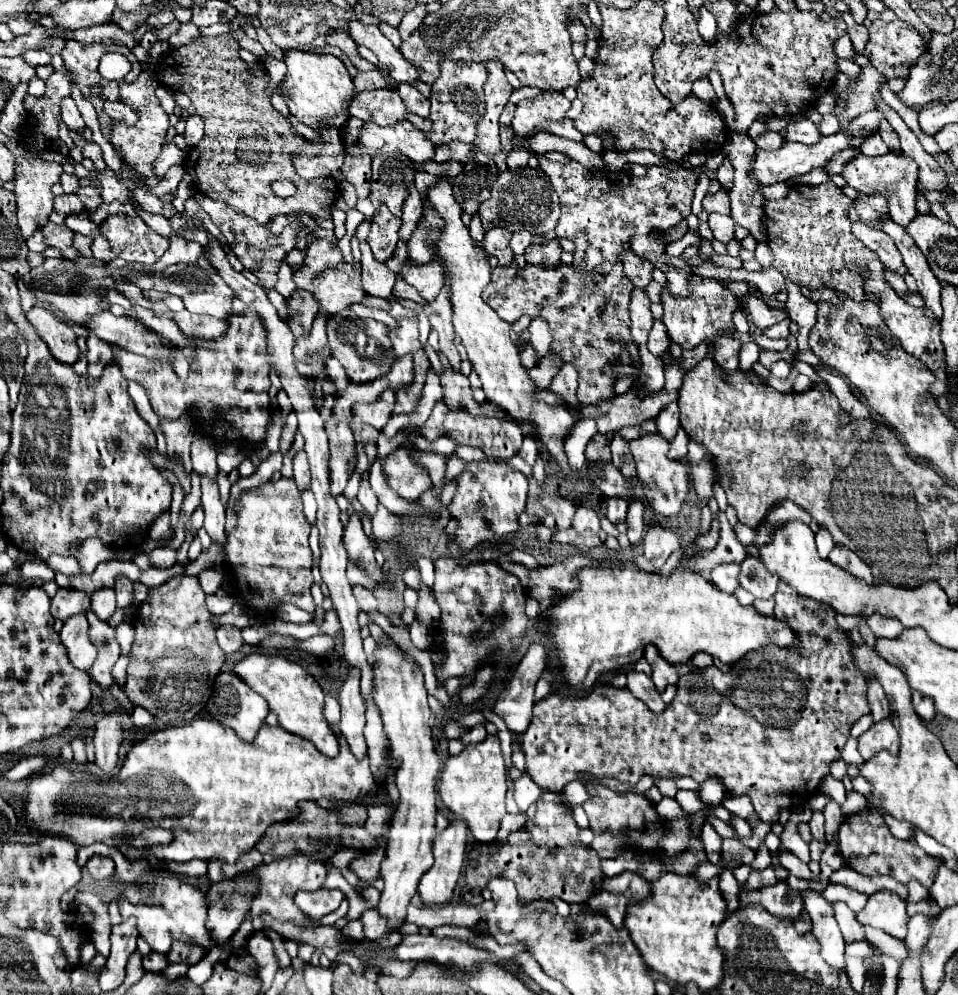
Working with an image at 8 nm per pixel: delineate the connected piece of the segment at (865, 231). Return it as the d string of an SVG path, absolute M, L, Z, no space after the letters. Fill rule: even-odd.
M862 223L852 225L852 233L854 233L868 249L872 249L872 251L880 257L880 261L886 265L888 271L898 273L898 275L902 275L902 277L908 273L908 267L904 265L902 255L900 255L898 247L894 245L894 241L892 241L890 235L886 235L886 233L880 231L880 229L872 229L872 227L868 227L868 225L862 225Z

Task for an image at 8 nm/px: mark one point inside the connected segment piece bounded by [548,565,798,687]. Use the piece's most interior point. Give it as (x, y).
(605, 624)

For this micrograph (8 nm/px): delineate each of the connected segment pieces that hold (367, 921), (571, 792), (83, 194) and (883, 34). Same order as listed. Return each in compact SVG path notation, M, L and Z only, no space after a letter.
M368 909L362 913L360 921L364 923L364 935L370 941L378 941L386 935L388 931L388 923L384 923L384 919L380 919L380 913L376 909Z
M574 781L574 783L570 783L562 793L564 793L562 801L564 801L566 805L584 803L586 799L590 799L590 793L588 793L588 789L586 789L586 785L584 785L582 781Z
M80 187L80 189L76 191L76 195L82 199L86 211L94 213L94 211L100 207L100 193L98 193L94 187Z
M876 19L868 31L870 39L864 55L888 79L908 77L912 63L916 63L916 59L926 51L926 45L916 29L900 19L892 23Z

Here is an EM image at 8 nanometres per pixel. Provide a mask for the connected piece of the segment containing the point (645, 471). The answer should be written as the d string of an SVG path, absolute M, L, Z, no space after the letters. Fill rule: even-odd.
M648 433L630 441L638 477L646 485L646 499L650 501L650 507L660 515L676 515L690 491L690 465L686 459L668 459L668 447L670 441L660 433Z

